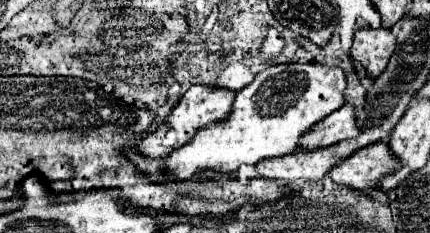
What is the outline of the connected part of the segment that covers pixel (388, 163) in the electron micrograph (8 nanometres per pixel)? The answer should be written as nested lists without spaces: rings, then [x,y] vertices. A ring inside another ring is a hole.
[[[370,144],[368,148],[360,148],[360,152],[354,152],[348,156],[348,160],[342,160],[328,172],[328,176],[342,184],[342,186],[354,186],[358,190],[376,188],[376,184],[390,172],[400,168],[396,158],[390,154],[388,144]]]

